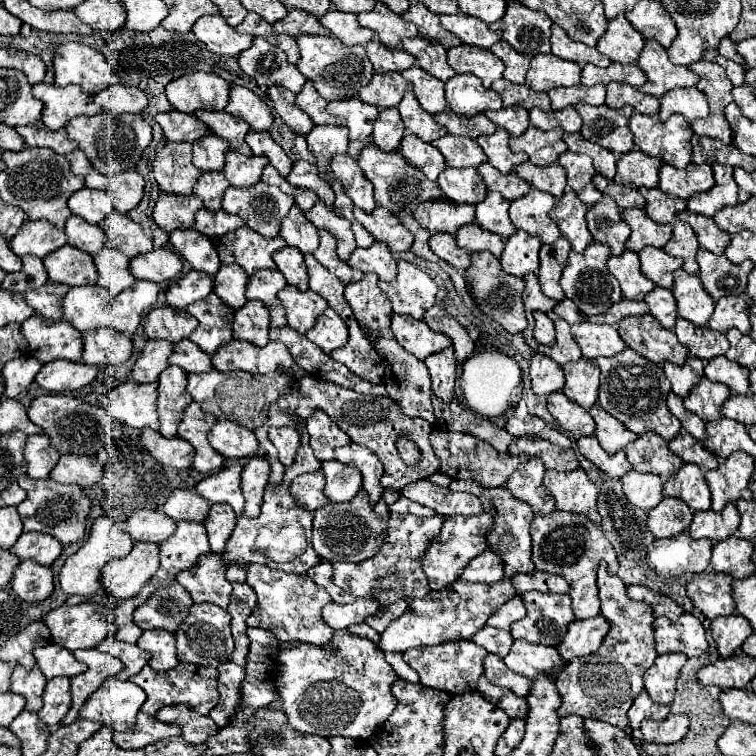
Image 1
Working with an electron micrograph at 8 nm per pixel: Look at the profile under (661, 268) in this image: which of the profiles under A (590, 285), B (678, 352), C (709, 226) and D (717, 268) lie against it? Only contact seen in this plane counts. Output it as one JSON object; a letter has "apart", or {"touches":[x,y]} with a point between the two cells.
{"A":"apart","B":"apart","C":"apart","D":"apart"}

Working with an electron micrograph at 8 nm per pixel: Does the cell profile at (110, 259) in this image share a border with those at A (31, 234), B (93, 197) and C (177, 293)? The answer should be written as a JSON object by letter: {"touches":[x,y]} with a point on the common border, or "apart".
{"A":"apart","B":"apart","C":"apart"}

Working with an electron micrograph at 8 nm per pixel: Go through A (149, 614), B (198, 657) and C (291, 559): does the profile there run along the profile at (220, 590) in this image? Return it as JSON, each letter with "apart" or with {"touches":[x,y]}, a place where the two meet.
{"A":{"touches":[185,590]},"B":{"touches":[211,603]},"C":{"touches":[223,560]}}

